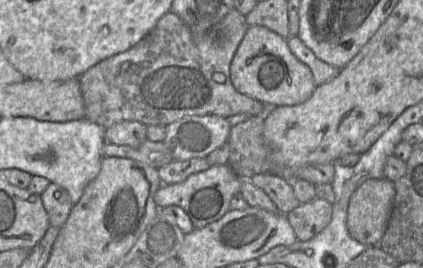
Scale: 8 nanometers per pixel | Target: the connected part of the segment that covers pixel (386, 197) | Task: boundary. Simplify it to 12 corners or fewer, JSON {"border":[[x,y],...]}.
{"border":[[368,179],[352,193],[350,236],[379,245],[395,184]]}

